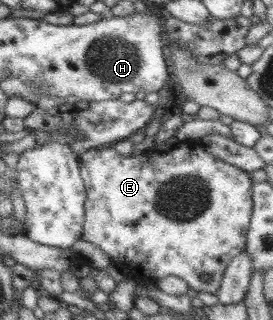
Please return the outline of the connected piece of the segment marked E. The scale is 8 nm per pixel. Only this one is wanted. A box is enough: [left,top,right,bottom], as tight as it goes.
[78,144,253,295]

